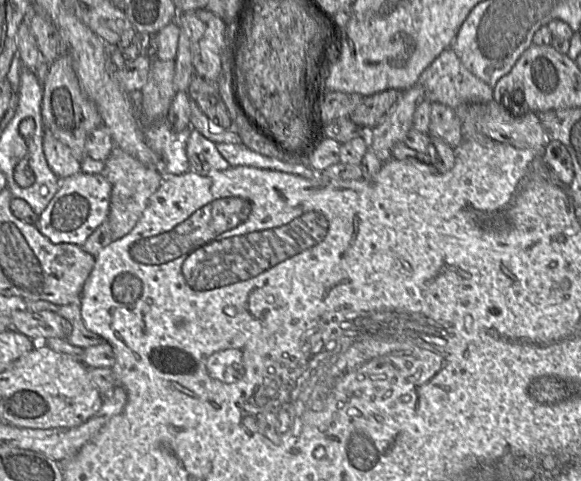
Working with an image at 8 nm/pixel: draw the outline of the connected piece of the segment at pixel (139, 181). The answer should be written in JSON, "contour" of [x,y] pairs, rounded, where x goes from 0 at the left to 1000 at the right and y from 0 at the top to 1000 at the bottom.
{"contour":[[[196,304],[188,326],[179,335],[174,360],[191,385],[188,464],[194,501],[219,489],[246,445],[258,410],[274,391],[281,358],[256,347],[227,326],[208,308]]]}

